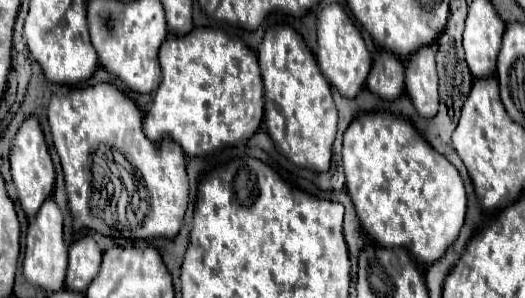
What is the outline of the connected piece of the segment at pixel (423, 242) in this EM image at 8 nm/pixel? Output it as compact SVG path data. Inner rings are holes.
M390 111L358 115L342 149L346 191L362 227L382 247L404 247L420 265L438 261L458 237L466 215L466 193L458 171L420 135L410 119Z

